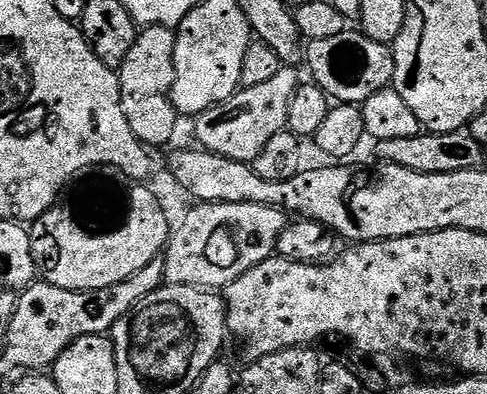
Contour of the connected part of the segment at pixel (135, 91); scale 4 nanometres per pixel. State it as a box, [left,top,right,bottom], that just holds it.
[118,27,178,149]

